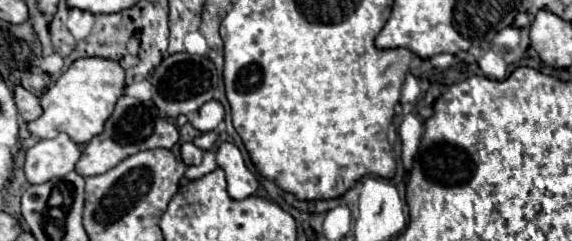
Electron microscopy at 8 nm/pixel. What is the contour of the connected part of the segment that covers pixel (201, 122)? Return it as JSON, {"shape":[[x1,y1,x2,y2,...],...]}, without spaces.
{"shape":[[209,100,201,106,201,110,197,114,189,116,189,122,193,124,193,128,197,128,201,132,211,132,217,128,217,124,223,120,223,116,225,116,225,108,221,106,221,102]]}

